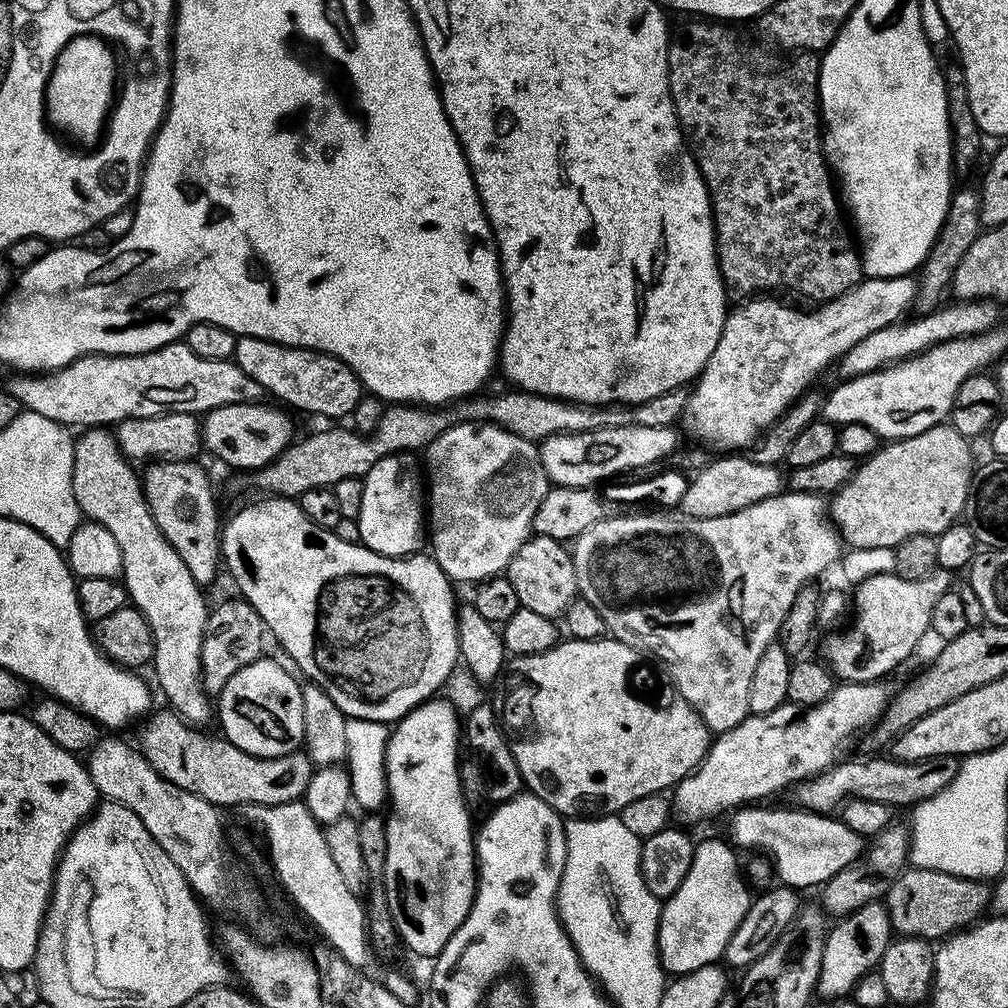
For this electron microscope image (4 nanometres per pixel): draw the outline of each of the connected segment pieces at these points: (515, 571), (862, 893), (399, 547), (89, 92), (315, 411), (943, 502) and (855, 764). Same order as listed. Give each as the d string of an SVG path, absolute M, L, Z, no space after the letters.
M529 535L506 569L510 586L518 593L518 602L526 610L542 614L542 618L556 620L563 617L572 601L577 599L576 571L572 553L561 541L545 536Z
M893 822L886 830L871 837L864 854L859 856L853 864L847 864L838 874L834 874L834 878L830 878L823 884L822 907L825 913L832 918L849 916L854 910L868 903L879 901L887 893L888 887L900 877L901 872L905 871L909 860L909 829L905 825L903 828L899 822Z
M403 455L387 456L377 462L362 477L362 510L360 539L365 548L383 556L403 558L419 553L420 539L426 536L426 500L422 495L422 480L416 477L411 459Z
M76 36L60 51L48 80L45 92L48 122L57 131L66 132L84 143L81 144L84 146L95 145L101 139L116 98L118 60L116 68L111 50L115 54L111 45L97 36Z
M237 336L234 359L236 365L246 370L246 374L250 374L250 378L254 378L254 382L258 382L258 386L262 386L269 397L277 396L272 398L289 409L297 408L312 416L325 416L328 422L343 421L340 420L343 416L344 419L351 417L366 392L346 362L325 352L315 352L309 348L287 348L284 344L253 336Z
M945 422L936 424L922 434L877 447L831 497L830 519L836 525L841 541L849 549L895 549L906 538L940 535L942 530L946 530L963 515L969 482L974 471L969 444L971 443L967 437L958 434L951 423Z
M884 754L869 756L872 756L869 760L841 759L811 780L800 781L791 789L791 803L806 812L821 814L835 813L844 801L850 799L882 802L891 804L896 810L900 808L908 810L946 790L946 786L954 782L960 769L960 760L955 756L935 756L918 761L902 761L889 758L887 755L884 757Z

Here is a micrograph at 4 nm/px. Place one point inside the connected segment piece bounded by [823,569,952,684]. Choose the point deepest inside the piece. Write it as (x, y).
(892, 613)

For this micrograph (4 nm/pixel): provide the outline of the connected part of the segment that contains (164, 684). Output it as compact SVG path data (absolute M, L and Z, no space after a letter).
M97 426L81 431L74 440L72 450L72 489L74 490L74 498L78 502L81 513L91 523L101 524L106 530L110 530L110 534L114 538L114 542L118 542L118 551L122 554L122 583L128 592L128 599L146 618L146 622L150 622L150 630L154 630L154 669L156 668L156 680L160 683L160 688L164 691L164 696L168 699L167 707L171 711L178 713L180 719L193 726L208 726L204 724L213 723L214 720L214 704L207 692L204 690L204 677L202 676L202 662L200 655L202 654L202 642L204 641L204 631L206 630L206 622L210 611L210 604L204 601L201 585L194 582L194 578L190 578L190 570L186 570L186 565L183 564L182 558L178 558L178 550L174 550L174 546L170 546L170 542L166 542L166 538L162 534L162 530L158 530L158 522L154 522L154 514L150 514L148 503L144 497L144 486L138 472L135 472L133 465L127 456L120 452L120 448L116 442L115 435L107 427Z

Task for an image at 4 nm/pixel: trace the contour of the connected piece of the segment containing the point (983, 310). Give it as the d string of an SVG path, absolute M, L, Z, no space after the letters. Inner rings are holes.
M961 300L951 303L945 303L925 316L916 316L911 318L912 320L904 318L882 330L874 330L866 334L862 342L855 344L839 360L835 361L834 369L836 368L837 377L840 380L853 380L856 376L884 368L888 364L897 364L899 360L909 360L912 356L930 350L942 342L950 342L954 338L963 336L977 336L997 327L997 305L993 301Z

